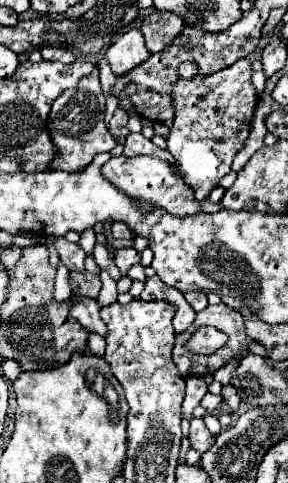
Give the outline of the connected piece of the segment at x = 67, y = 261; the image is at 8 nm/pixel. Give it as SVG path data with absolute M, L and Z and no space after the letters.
M55 238L55 246L59 252L61 262L69 268L69 270L83 270L85 268L85 252L79 248L78 243L71 243L65 238Z

